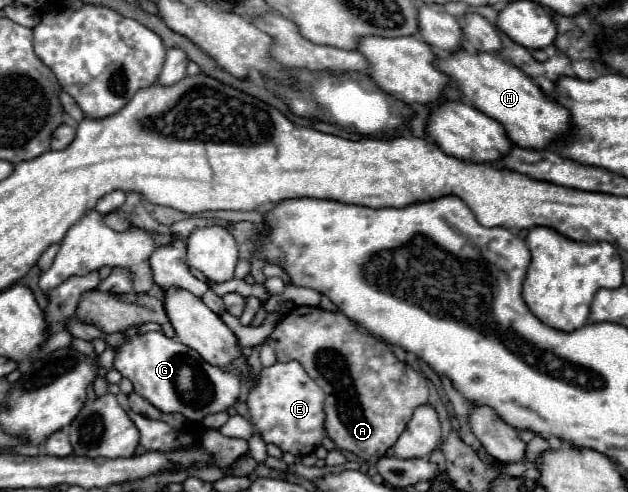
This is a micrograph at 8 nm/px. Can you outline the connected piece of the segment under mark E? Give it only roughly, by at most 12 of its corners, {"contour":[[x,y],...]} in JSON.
{"contour":[[297,361],[265,367],[251,419],[229,417],[225,437],[259,431],[295,457],[325,437],[325,393]]}

